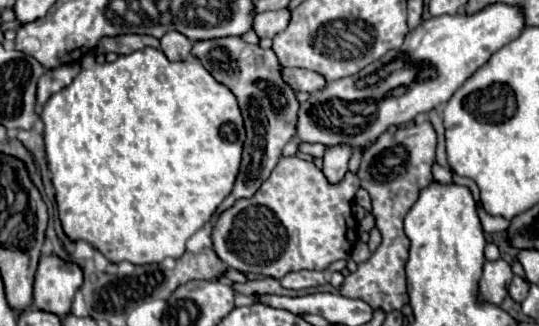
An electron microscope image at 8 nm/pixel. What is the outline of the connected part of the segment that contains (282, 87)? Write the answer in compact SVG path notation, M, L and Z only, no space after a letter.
M223 37L209 41L195 41L191 53L201 59L205 69L223 85L227 85L239 101L243 111L247 139L243 147L243 161L229 197L217 207L217 213L229 209L237 199L253 197L261 183L271 175L277 161L281 159L283 147L297 133L297 113L299 101L295 91L283 81L281 65L273 49L261 49L259 45L249 45L241 37Z

